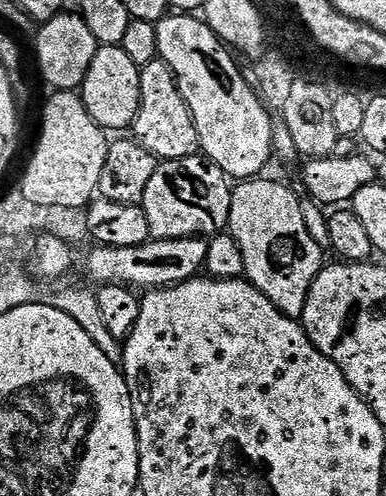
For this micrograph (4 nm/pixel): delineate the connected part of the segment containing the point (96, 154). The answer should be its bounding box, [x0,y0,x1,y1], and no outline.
[21,90,109,208]

